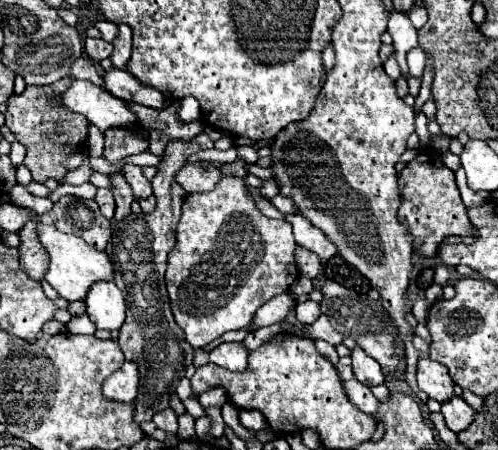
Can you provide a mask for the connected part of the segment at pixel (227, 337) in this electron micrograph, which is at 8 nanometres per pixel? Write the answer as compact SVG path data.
M249 326L238 331L226 332L221 337L217 338L217 340L214 340L213 342L211 342L211 344L205 346L203 349L206 352L210 353L213 348L216 348L223 342L242 342L251 332L252 330Z

